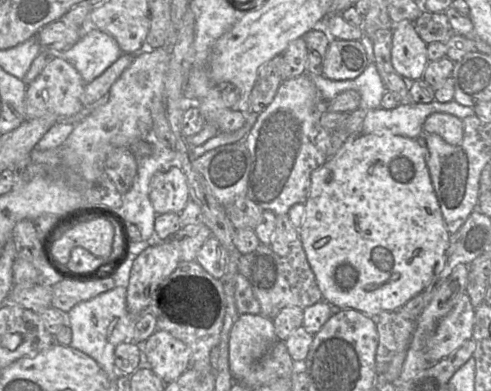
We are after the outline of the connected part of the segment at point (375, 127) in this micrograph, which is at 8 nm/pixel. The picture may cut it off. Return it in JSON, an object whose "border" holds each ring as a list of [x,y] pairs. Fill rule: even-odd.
{"border":[[[455,100],[440,103],[400,103],[393,109],[368,110],[363,121],[362,134],[391,132],[409,138],[420,138],[423,124],[432,113],[448,113],[460,119],[475,115],[472,107],[463,106]]]}

